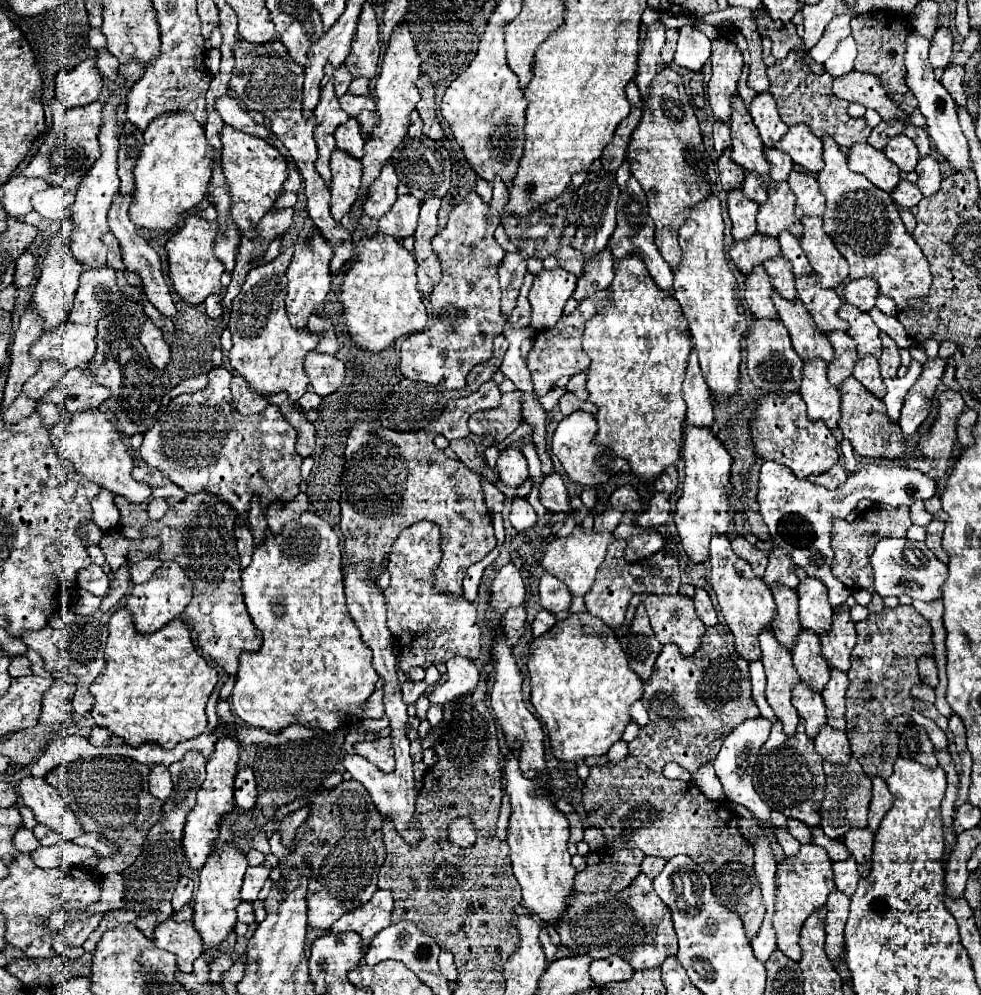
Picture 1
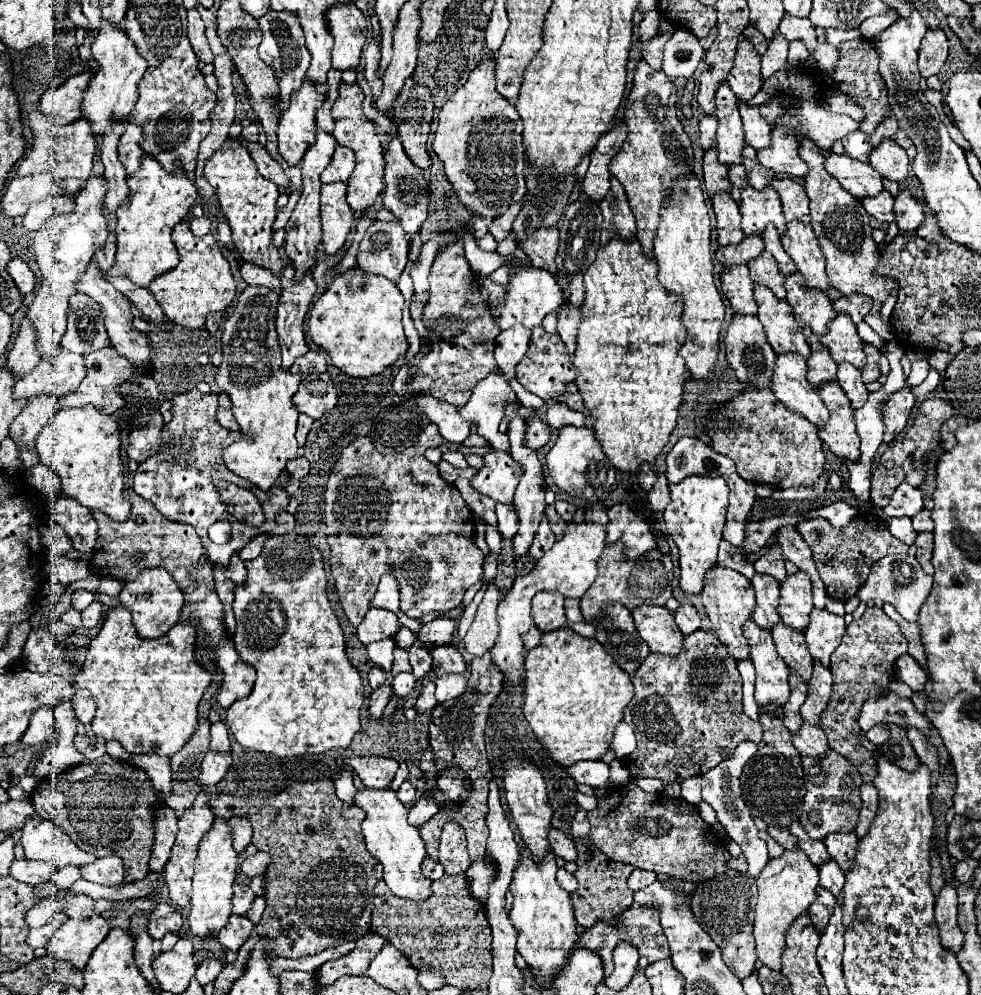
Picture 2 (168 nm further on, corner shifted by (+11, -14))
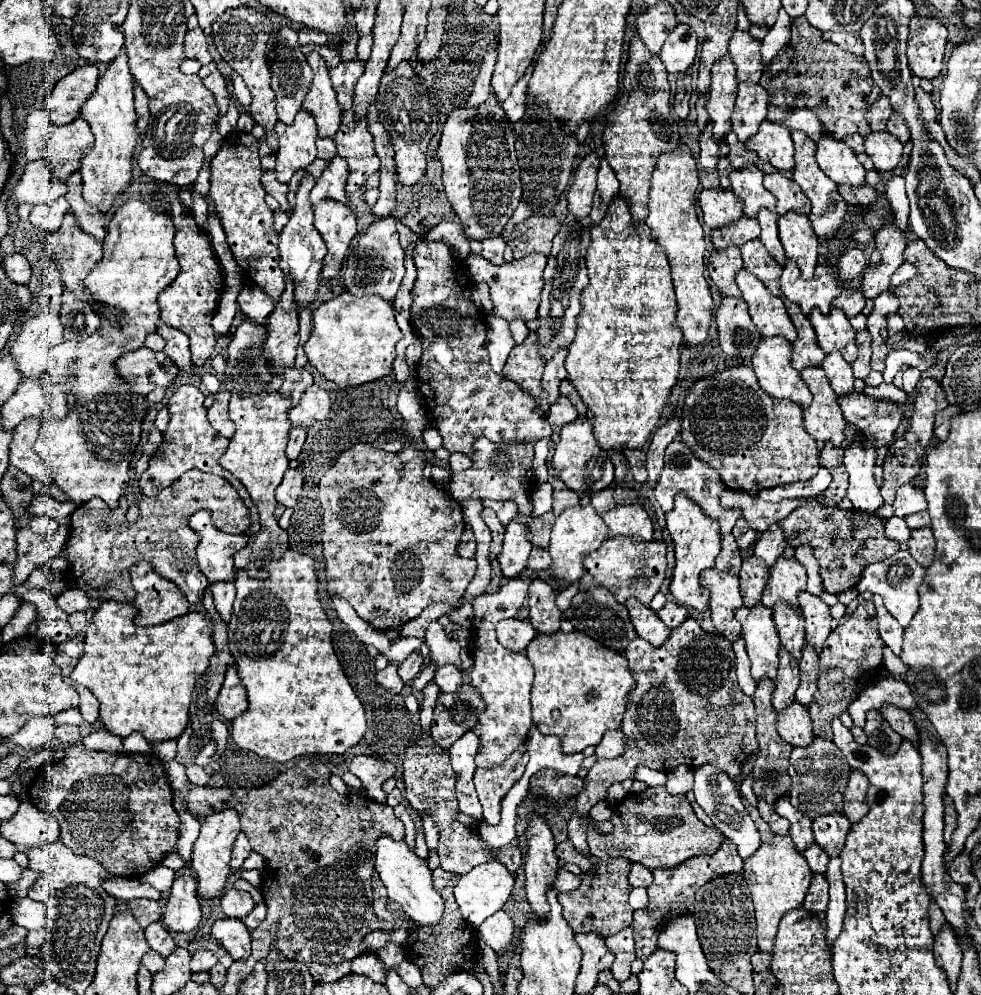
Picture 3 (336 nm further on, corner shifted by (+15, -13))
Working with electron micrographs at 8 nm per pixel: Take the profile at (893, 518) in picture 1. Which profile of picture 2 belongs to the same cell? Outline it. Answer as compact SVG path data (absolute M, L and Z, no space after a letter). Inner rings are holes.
M860 512L856 514L848 526L834 528L824 518L806 518L794 526L794 530L804 538L804 542L810 546L816 568L820 572L822 582L826 584L826 590L830 598L834 600L850 600L856 596L864 580L868 578L868 568L872 562L888 556L888 554L906 554L908 546L900 540L896 540L888 532L888 524L874 516L872 512Z

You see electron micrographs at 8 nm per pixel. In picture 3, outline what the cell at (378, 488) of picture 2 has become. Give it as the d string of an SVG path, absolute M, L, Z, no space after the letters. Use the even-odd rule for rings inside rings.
M412 441L406 447L402 447L398 453L388 453L388 451L376 449L376 447L372 447L372 443L356 443L350 449L342 451L338 455L338 459L332 461L332 467L318 481L318 499L320 499L322 509L324 509L322 545L324 545L324 559L328 561L328 571L326 571L328 595L336 595L336 597L348 601L354 607L354 611L358 613L358 617L362 617L364 621L368 621L372 625L378 625L374 629L380 629L380 631L402 627L406 621L418 617L430 603L458 603L464 589L468 587L468 583L472 581L472 577L476 573L476 561L460 557L456 551L460 545L460 535L466 527L460 503L448 495L448 489L438 489L434 485L434 481L426 479L422 475L422 467L424 467L424 451Z

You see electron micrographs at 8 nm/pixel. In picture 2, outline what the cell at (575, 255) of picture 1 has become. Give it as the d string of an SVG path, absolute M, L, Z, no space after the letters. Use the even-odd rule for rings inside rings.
M542 226L534 234L524 236L518 246L526 252L532 264L538 268L548 268L552 274L556 274L554 256L558 250L558 228L556 226Z

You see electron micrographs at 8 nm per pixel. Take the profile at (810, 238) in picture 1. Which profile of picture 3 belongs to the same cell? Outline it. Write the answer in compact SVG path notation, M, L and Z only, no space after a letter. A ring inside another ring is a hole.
M794 211L778 217L778 235L786 257L796 261L804 279L812 279L818 263L818 239L808 217Z

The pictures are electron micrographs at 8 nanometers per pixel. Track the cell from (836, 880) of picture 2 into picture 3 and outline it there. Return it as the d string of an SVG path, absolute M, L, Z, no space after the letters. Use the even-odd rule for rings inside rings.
M812 843L812 847L808 847L802 855L806 857L814 875L824 875L824 871L828 869L828 859L830 859L824 849L820 849L816 843Z

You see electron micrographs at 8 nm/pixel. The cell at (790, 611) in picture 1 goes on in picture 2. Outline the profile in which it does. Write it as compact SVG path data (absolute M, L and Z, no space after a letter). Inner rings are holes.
M758 572L752 576L750 582L752 582L752 588L756 592L756 606L752 610L752 620L758 626L770 630L776 622L780 622L780 616L776 612L780 584L776 578L772 578L768 574L758 574Z

